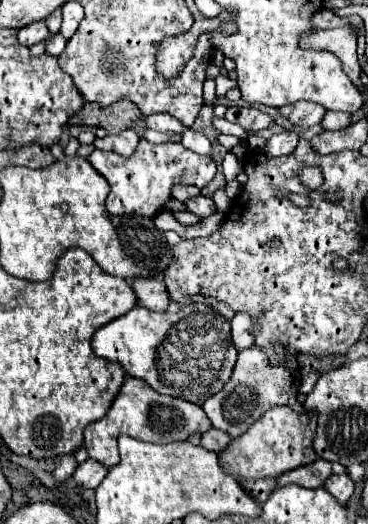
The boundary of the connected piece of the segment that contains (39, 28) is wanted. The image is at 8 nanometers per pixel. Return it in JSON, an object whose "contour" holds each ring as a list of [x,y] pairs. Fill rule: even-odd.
{"contour":[[[34,22],[34,24],[18,30],[18,42],[22,46],[34,46],[38,42],[44,42],[48,36],[50,36],[50,32],[44,22]]]}

